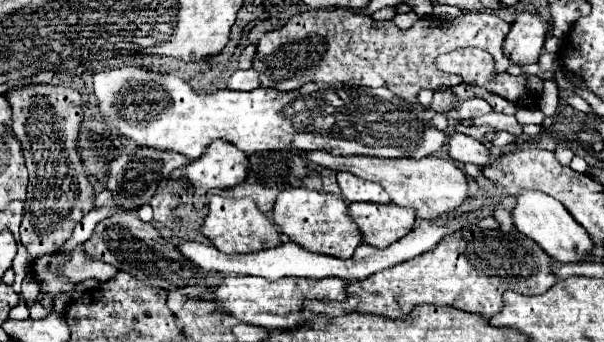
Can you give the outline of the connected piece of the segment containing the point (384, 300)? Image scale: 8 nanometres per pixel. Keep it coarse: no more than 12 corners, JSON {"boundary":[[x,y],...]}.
{"boundary":[[460,229],[316,315],[398,319],[414,305],[492,317],[540,295],[548,255],[526,235]]}

